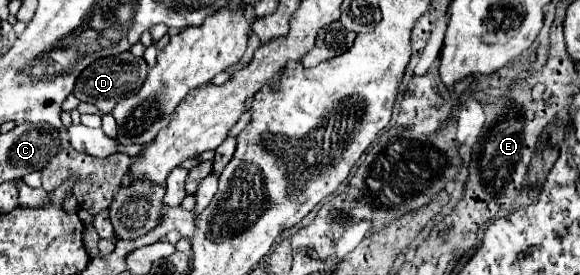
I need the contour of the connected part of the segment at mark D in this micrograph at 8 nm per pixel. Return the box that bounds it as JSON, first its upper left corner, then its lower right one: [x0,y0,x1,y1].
[74,52,148,114]

